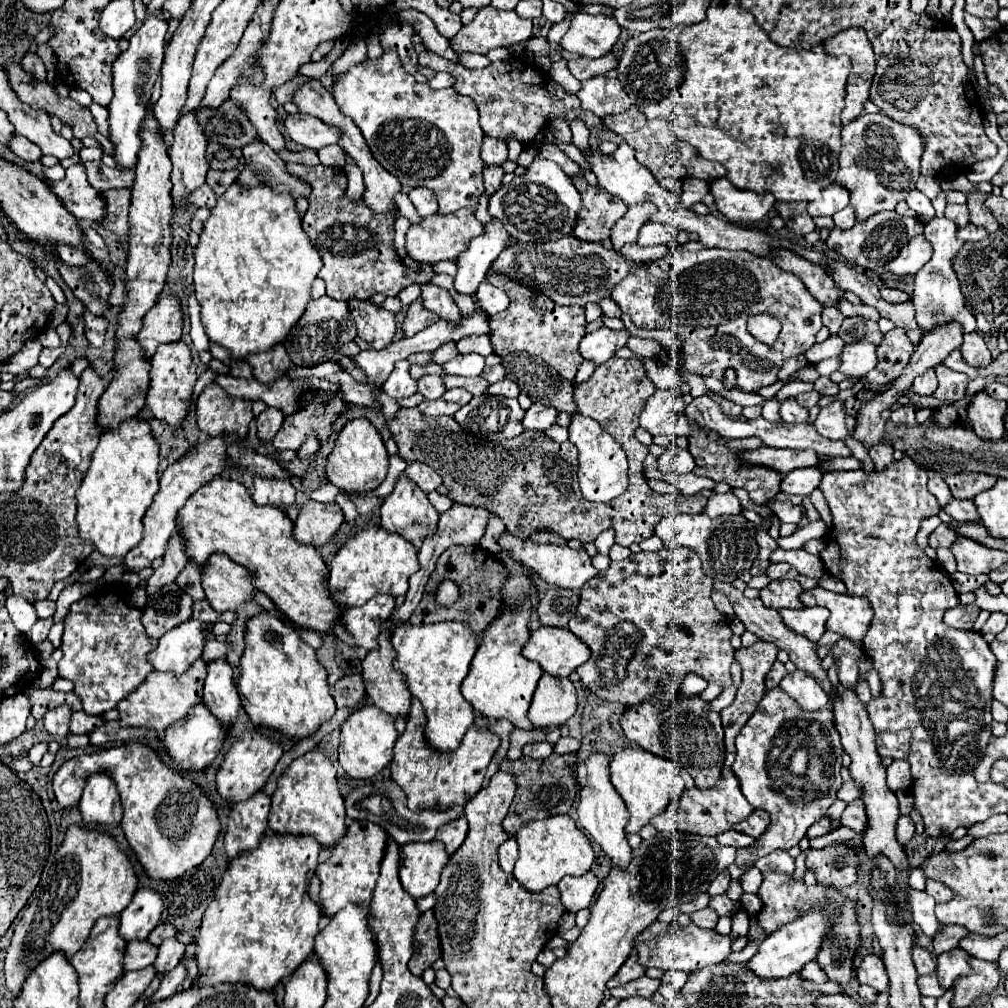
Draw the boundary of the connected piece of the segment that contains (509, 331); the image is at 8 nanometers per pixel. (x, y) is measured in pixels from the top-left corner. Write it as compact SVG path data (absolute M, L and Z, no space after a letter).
M492 267L488 269L486 279L492 285L502 287L510 297L510 307L504 313L490 317L490 329L492 329L490 343L494 353L500 357L506 357L508 353L516 353L516 351L538 355L550 367L554 367L564 379L574 381L574 375L582 363L578 345L586 335L584 307L560 307L546 295L540 295L538 291L530 291L528 287L516 283L510 277L498 275Z

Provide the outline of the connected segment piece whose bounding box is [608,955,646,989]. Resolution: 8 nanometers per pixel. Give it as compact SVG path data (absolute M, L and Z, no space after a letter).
M630 955L630 957L626 959L626 963L622 965L622 969L618 971L618 975L614 975L614 979L610 979L608 989L618 987L618 985L624 985L624 983L628 983L628 981L632 981L632 979L638 979L638 977L642 977L644 973L646 973L646 967L642 967L642 965L634 959L634 955Z

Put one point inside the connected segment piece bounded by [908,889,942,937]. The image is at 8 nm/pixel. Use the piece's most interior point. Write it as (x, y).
(922, 904)

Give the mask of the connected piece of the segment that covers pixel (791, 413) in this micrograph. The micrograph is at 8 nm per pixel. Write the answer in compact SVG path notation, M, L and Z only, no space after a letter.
M786 399L780 405L780 417L786 423L804 423L808 419L808 409L806 407L800 407L796 403L796 399Z

